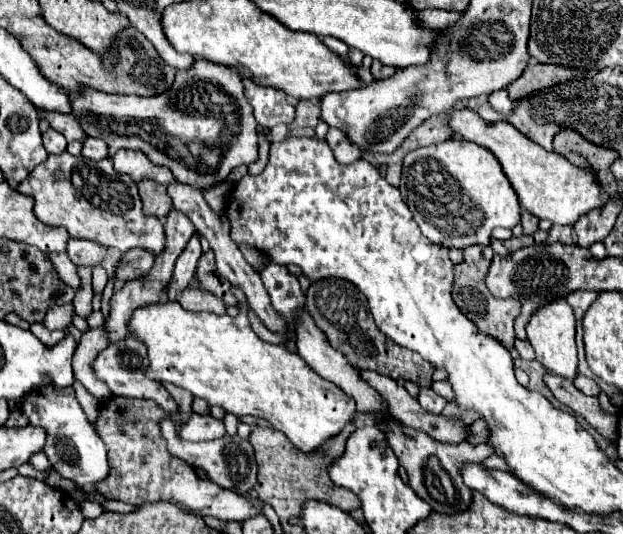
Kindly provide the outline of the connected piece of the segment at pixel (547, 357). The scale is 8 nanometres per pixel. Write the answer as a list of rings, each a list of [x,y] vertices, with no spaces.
[[[559,298],[539,306],[527,322],[527,340],[531,342],[537,362],[541,362],[551,374],[573,380],[577,376],[577,346],[575,346],[575,316],[567,300]]]

